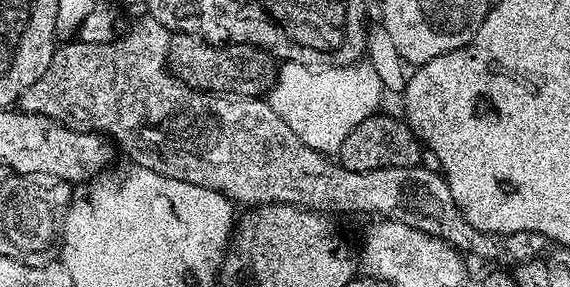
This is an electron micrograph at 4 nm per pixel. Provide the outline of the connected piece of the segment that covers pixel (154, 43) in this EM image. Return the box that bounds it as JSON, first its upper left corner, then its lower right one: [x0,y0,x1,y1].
[18,17,549,265]

